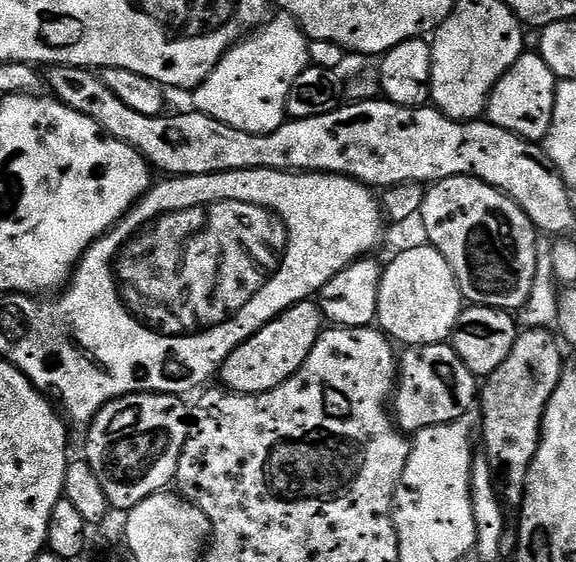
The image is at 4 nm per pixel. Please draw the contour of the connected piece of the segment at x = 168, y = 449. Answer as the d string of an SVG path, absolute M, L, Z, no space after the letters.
M141 392L135 396L119 396L98 413L89 429L91 432L86 440L84 459L92 466L96 478L100 478L104 494L108 494L111 509L132 509L140 502L144 502L144 498L154 496L157 492L165 492L175 483L180 454L190 433L186 402L181 396Z

